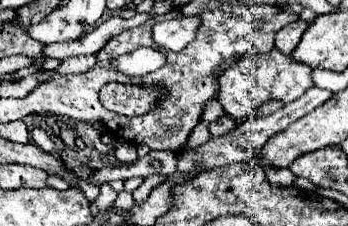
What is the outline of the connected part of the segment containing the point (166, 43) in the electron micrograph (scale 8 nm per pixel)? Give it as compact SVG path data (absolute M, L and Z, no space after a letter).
M198 16L158 22L152 28L152 38L164 50L182 50L190 40L194 40L198 26Z

